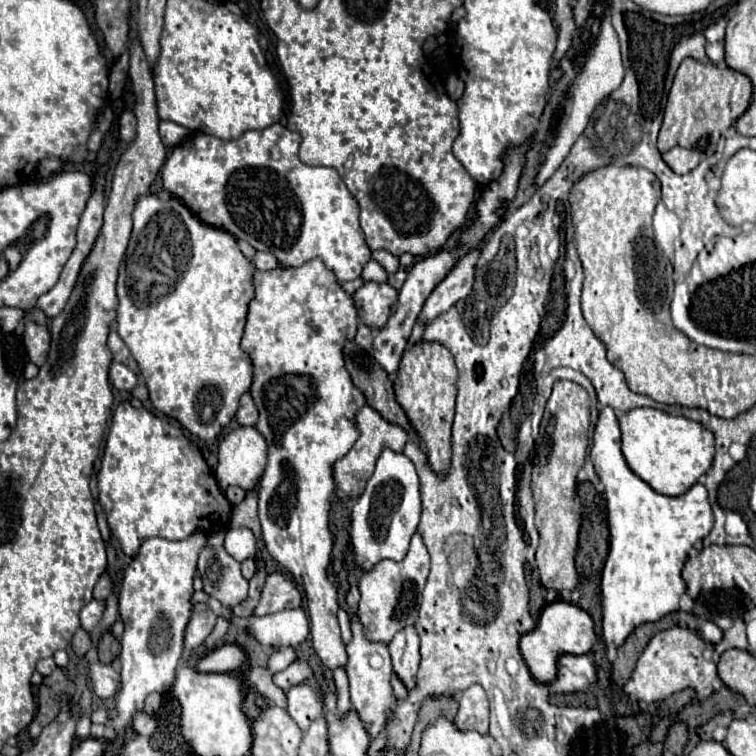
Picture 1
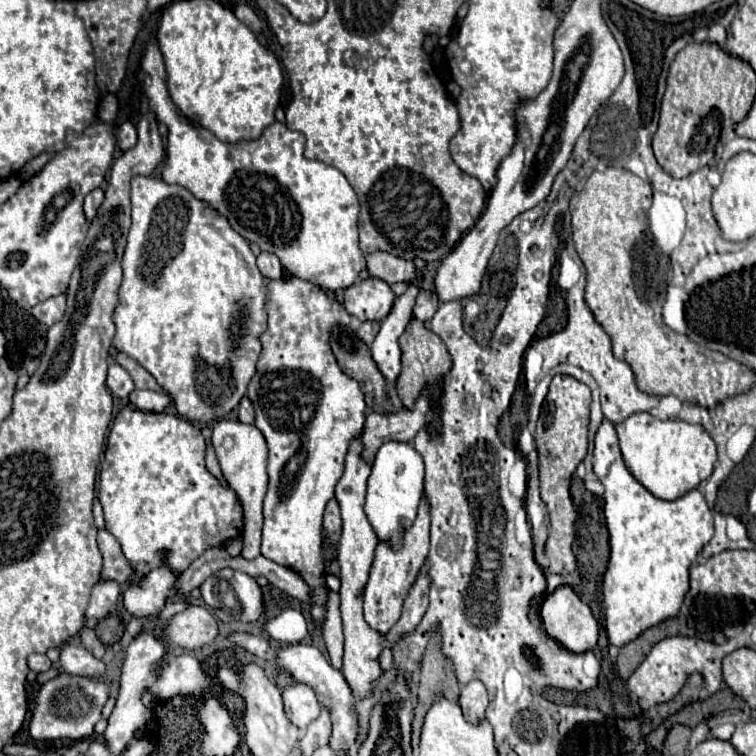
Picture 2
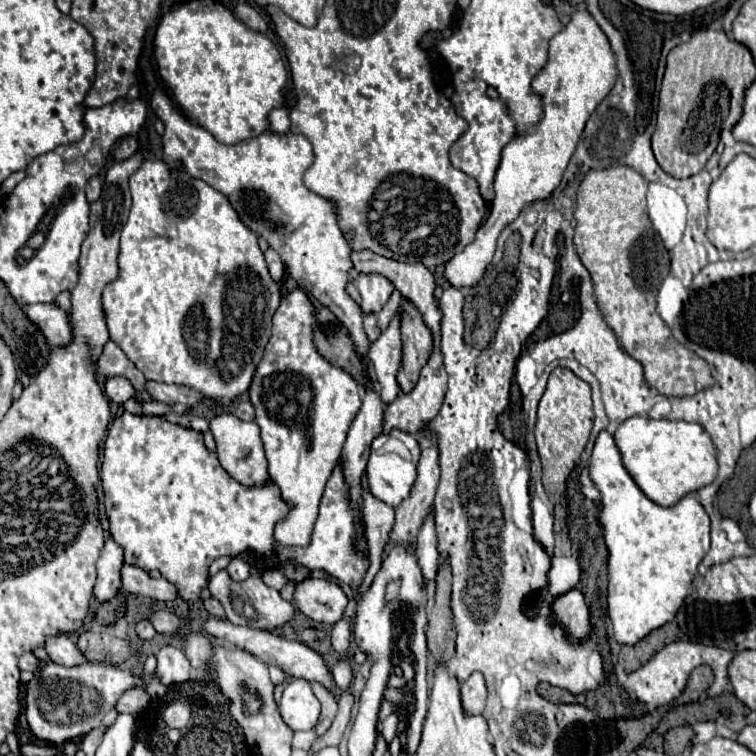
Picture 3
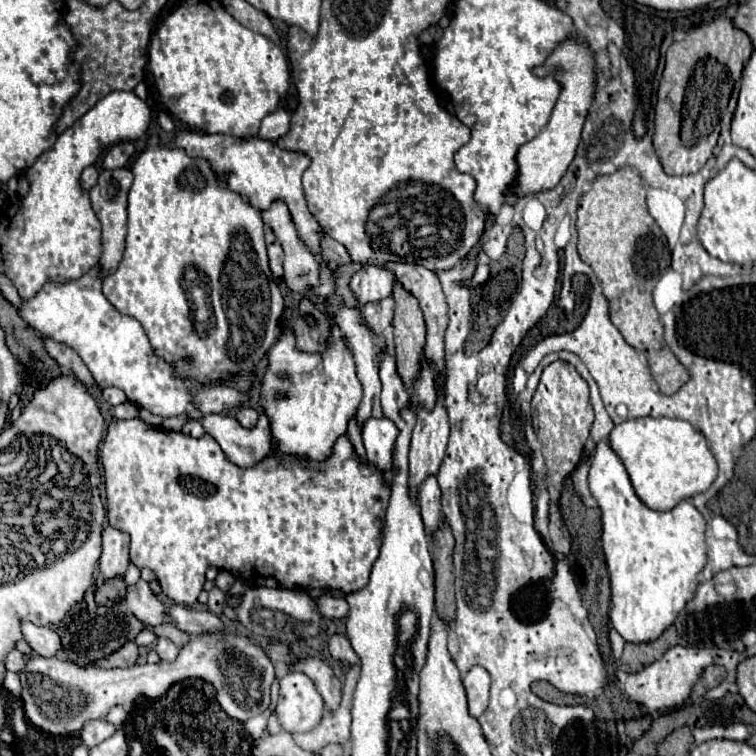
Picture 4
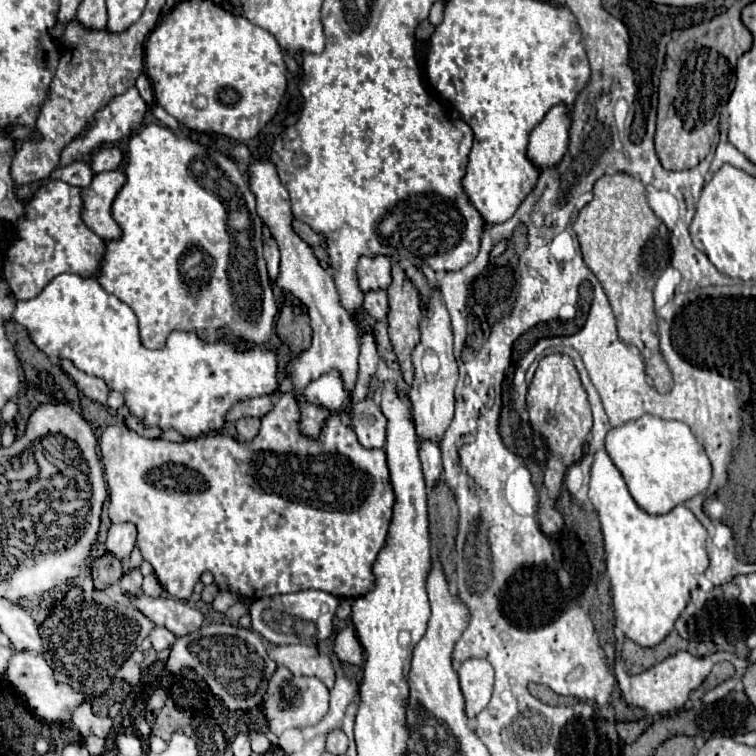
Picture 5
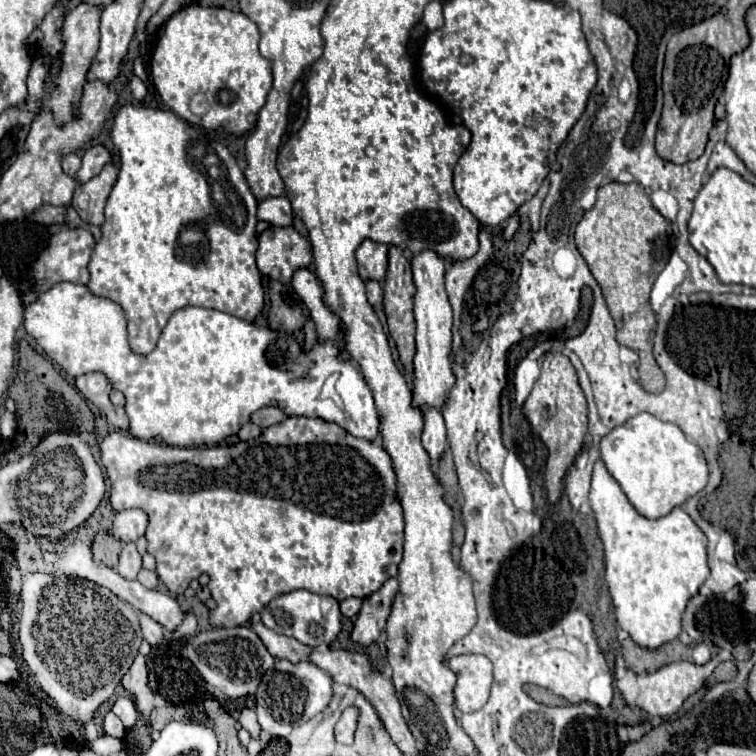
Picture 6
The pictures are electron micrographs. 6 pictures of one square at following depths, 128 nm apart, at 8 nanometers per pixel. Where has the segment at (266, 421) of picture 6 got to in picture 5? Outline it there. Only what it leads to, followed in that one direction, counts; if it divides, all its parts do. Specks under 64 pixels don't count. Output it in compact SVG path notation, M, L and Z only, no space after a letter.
M260 396L260 398L244 400L244 402L238 402L238 404L226 414L226 420L236 422L236 420L240 420L240 418L244 418L244 416L262 418L262 416L266 416L272 408L274 408L274 404L272 404L272 398L270 398L270 396Z

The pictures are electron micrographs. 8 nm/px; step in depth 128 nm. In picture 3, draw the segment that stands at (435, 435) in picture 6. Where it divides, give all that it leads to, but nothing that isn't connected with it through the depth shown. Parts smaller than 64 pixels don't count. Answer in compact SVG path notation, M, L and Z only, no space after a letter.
M434 506L430 508L430 514L424 518L424 524L420 526L418 540L416 540L416 556L420 562L420 568L424 572L424 582L430 584L438 570L438 540L436 540L436 526L434 526Z

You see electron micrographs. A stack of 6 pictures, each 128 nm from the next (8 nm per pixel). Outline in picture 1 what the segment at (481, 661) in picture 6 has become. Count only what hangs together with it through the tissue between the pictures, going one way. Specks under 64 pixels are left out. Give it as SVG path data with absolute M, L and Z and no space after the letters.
M474 684L462 692L460 710L454 718L460 730L476 730L488 734L488 698L480 684Z

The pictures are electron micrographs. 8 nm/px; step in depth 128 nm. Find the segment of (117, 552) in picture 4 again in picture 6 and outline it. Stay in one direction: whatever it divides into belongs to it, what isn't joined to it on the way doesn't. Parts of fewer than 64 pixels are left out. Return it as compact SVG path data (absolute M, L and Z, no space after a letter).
M130 508L116 514L112 534L122 542L136 542L148 526L148 514L142 508Z

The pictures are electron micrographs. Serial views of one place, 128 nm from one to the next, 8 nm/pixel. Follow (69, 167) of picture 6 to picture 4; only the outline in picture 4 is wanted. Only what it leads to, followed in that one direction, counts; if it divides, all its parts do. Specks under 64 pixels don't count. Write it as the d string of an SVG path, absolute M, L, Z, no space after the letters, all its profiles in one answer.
M88 166L88 168L82 172L82 176L80 176L80 182L82 182L82 186L84 186L86 190L90 190L90 188L96 184L96 180L98 180L98 172L96 172L94 166Z

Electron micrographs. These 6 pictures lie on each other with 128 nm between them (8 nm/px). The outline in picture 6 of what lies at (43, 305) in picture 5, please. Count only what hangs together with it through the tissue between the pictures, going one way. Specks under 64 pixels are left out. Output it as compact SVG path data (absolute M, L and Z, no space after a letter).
M60 282L52 286L48 292L42 292L34 304L26 306L24 328L42 346L42 350L52 360L56 360L56 364L64 372L72 376L82 376L86 372L106 374L112 388L120 390L126 396L130 434L140 440L150 440L154 436L160 436L168 446L182 446L182 448L220 444L228 436L238 434L238 430L250 420L250 416L264 406L278 406L286 412L286 416L306 416L306 418L336 422L352 436L364 440L374 440L380 432L380 418L374 408L372 392L356 366L354 366L354 400L350 400L350 396L346 398L348 418L340 410L343 405L335 389L339 377L332 377L330 374L346 370L350 366L350 360L342 360L340 348L330 340L316 342L310 350L304 350L304 344L300 344L294 334L270 330L266 326L258 326L254 322L236 318L220 310L186 306L170 316L156 348L146 356L140 356L134 354L128 346L126 318L122 308L108 298L94 296L86 286L72 282Z

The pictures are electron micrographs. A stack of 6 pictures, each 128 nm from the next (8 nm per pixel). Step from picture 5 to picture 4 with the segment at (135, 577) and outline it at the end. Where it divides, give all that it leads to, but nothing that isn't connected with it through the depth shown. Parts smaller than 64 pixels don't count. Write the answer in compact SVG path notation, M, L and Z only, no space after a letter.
M138 580L134 586L128 586L124 602L138 620L154 626L164 622L164 606L158 596L152 594L144 580Z

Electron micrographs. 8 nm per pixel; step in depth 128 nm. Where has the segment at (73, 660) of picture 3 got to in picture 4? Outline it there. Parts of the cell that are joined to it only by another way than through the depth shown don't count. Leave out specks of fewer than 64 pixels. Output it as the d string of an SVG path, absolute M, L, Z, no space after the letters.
M24 622L22 636L24 642L40 656L56 656L58 652L62 652L60 636L48 626L36 626L32 622Z

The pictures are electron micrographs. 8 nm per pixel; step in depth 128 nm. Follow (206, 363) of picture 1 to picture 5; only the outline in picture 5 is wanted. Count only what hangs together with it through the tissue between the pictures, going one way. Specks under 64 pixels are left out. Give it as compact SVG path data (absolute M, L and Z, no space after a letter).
M144 124L130 134L126 162L128 162L126 170L124 170L126 182L120 188L120 192L116 194L112 208L110 208L112 218L118 222L122 234L120 234L120 238L106 242L104 262L100 264L100 274L96 276L96 280L108 294L114 294L122 302L126 302L132 308L132 312L138 316L142 344L164 348L166 336L172 330L194 330L194 332L202 334L206 340L218 340L220 332L224 332L224 336L232 336L232 338L240 336L244 342L252 342L252 344L260 344L260 346L266 344L270 340L278 308L276 308L272 284L270 284L270 278L266 272L266 262L262 256L262 220L256 214L256 198L252 196L248 182L244 180L246 176L242 176L242 172L238 170L238 164L232 162L232 158L226 156L224 152L220 152L218 148L206 148L200 142L194 142L186 136L176 136L168 126L158 126L158 124Z

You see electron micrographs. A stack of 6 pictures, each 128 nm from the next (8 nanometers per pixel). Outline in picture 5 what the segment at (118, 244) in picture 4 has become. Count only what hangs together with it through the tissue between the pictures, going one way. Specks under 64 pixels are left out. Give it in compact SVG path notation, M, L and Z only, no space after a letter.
M120 170L100 172L92 178L92 184L82 190L82 220L96 232L102 240L112 240L120 236L120 226L110 216L112 200L124 184L124 174Z

